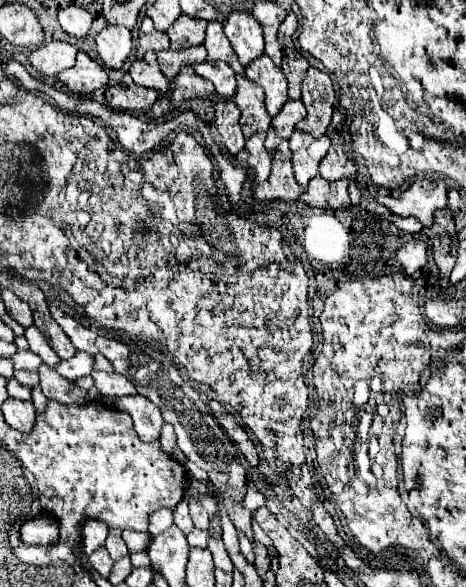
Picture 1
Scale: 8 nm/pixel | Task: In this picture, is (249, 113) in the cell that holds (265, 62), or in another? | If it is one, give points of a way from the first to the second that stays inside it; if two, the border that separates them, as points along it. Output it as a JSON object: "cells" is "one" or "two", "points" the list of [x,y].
{"cells":"two","points":[[244,74],[244,77],[246,77],[246,79],[253,81],[253,84],[260,86],[264,90],[265,106],[268,115],[272,118]]}

